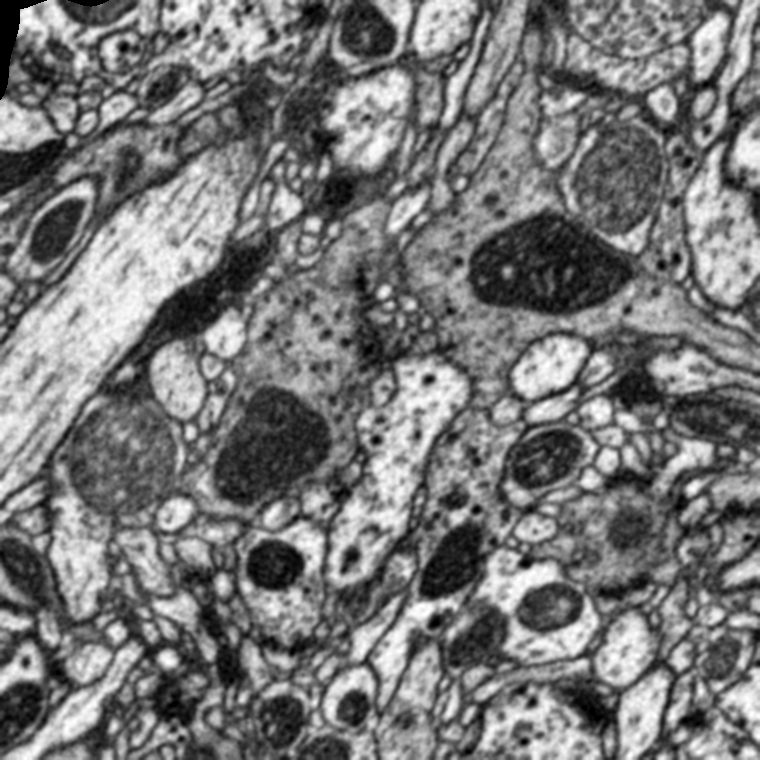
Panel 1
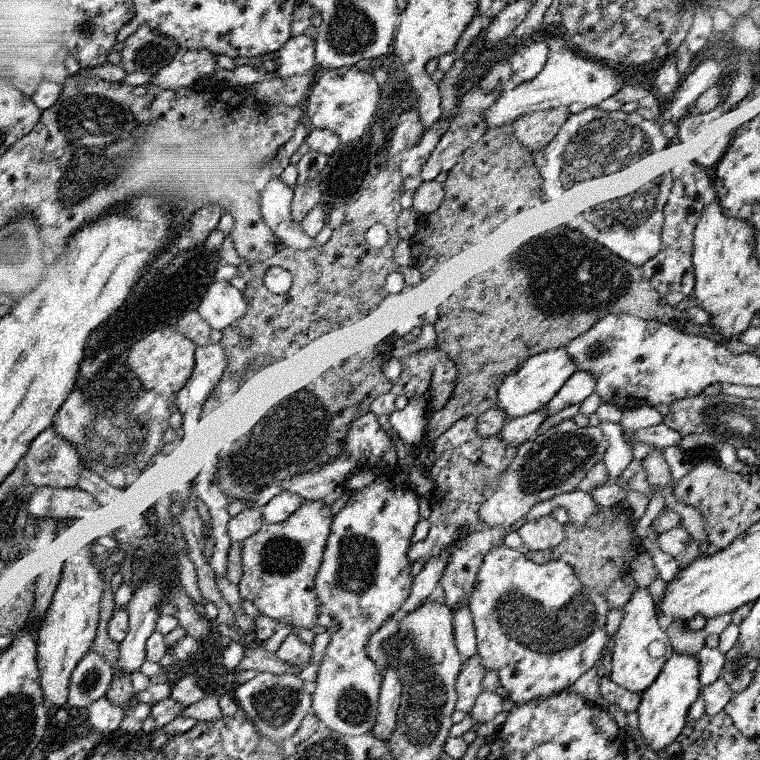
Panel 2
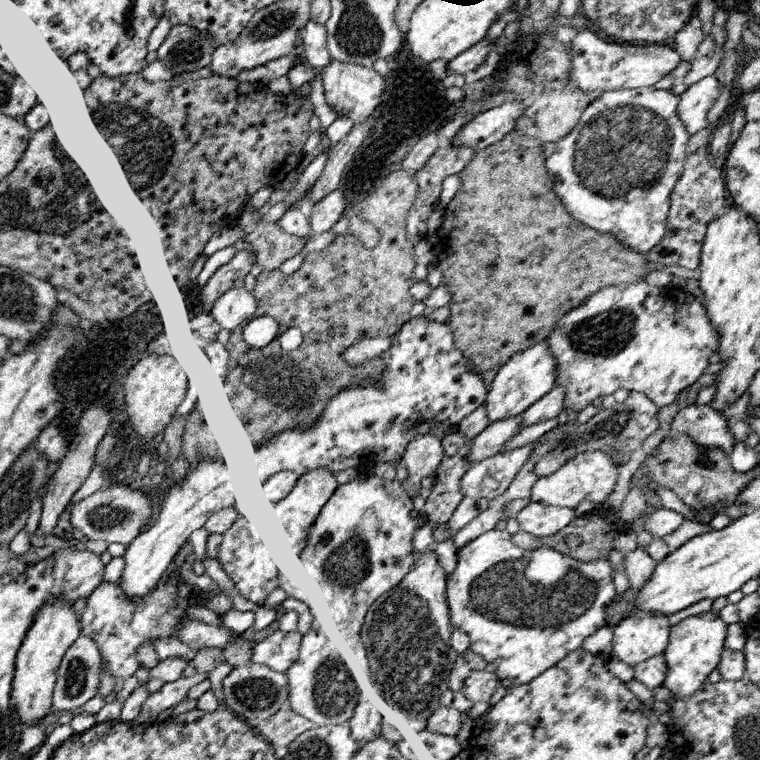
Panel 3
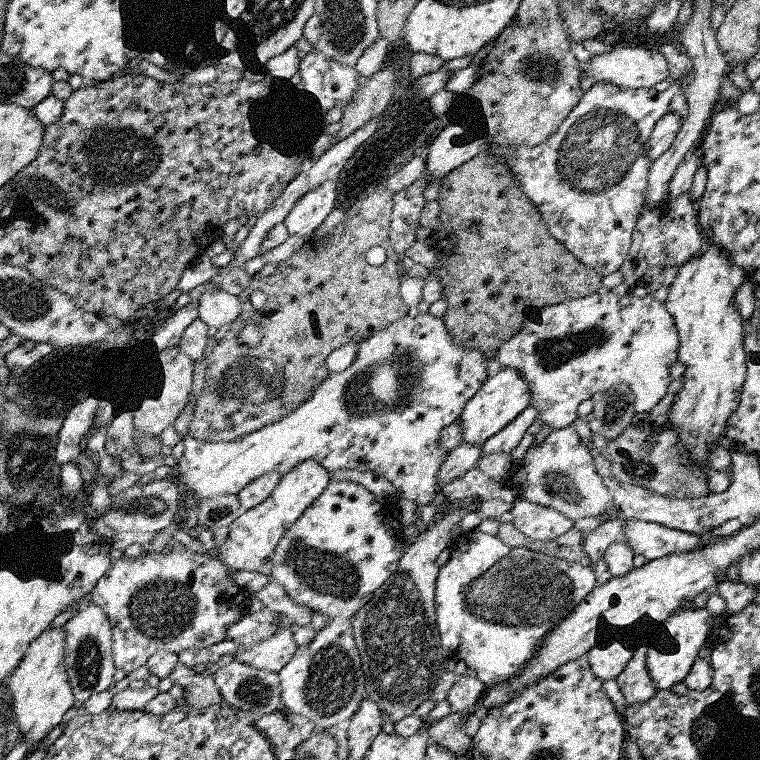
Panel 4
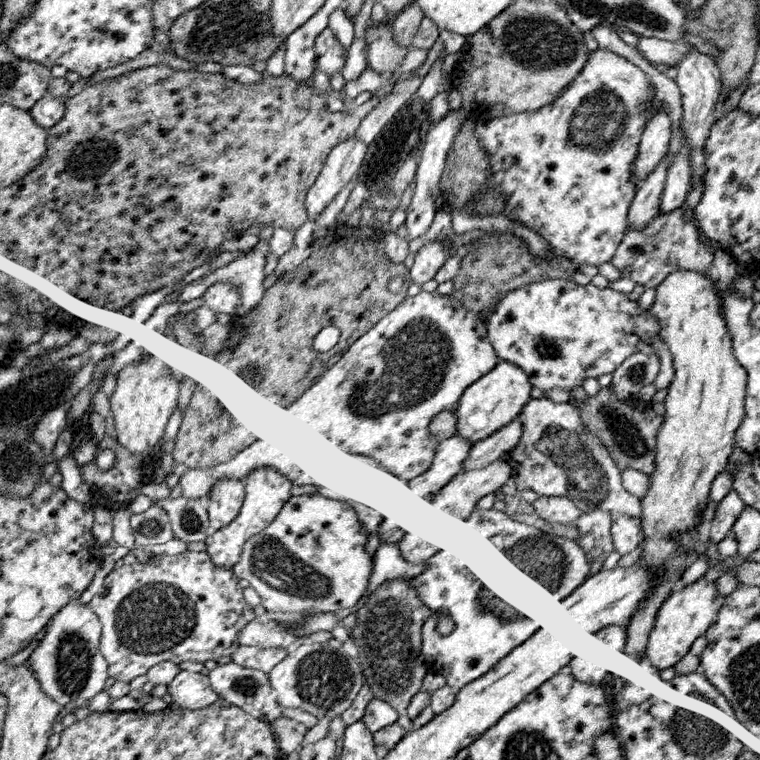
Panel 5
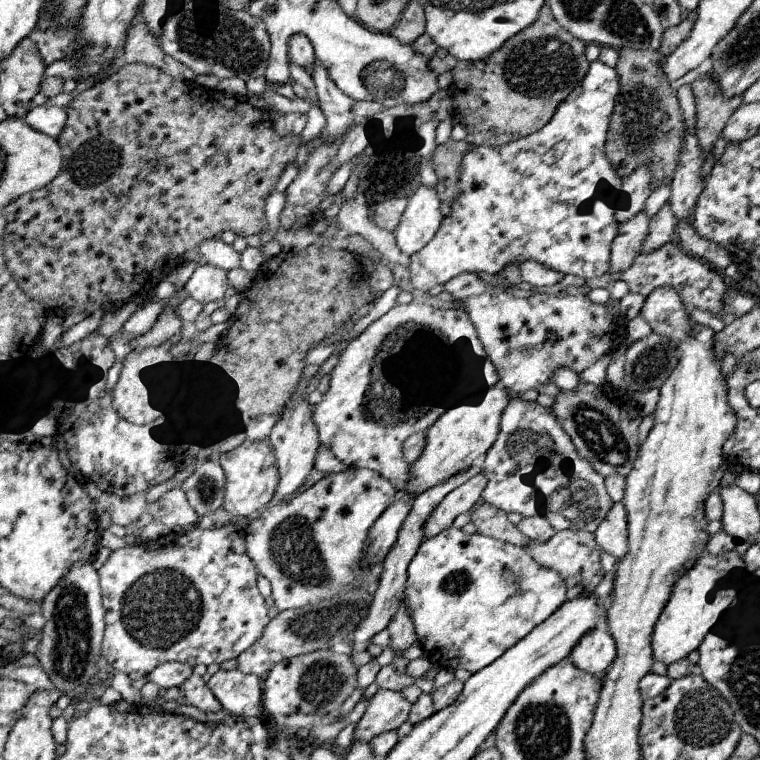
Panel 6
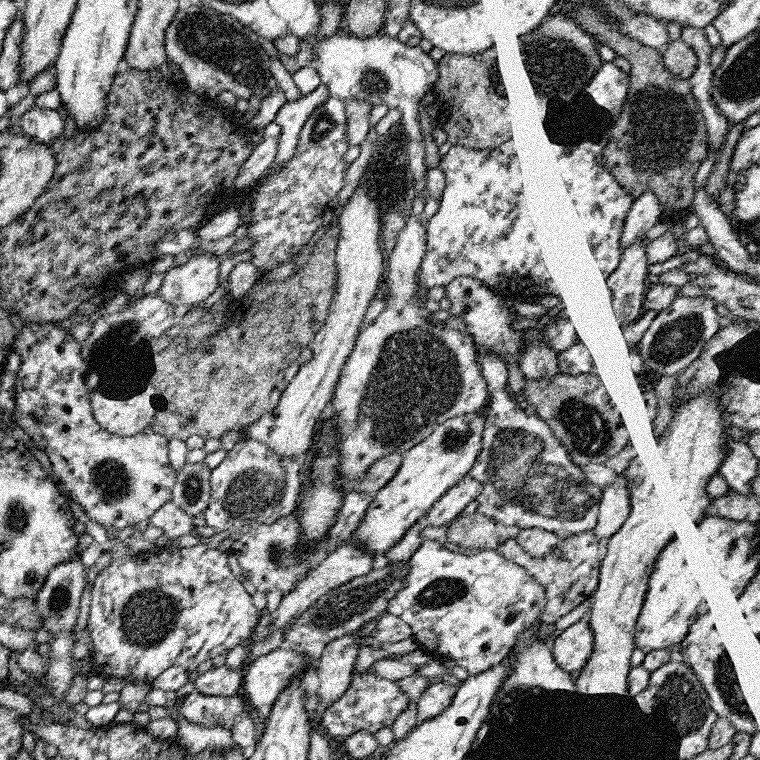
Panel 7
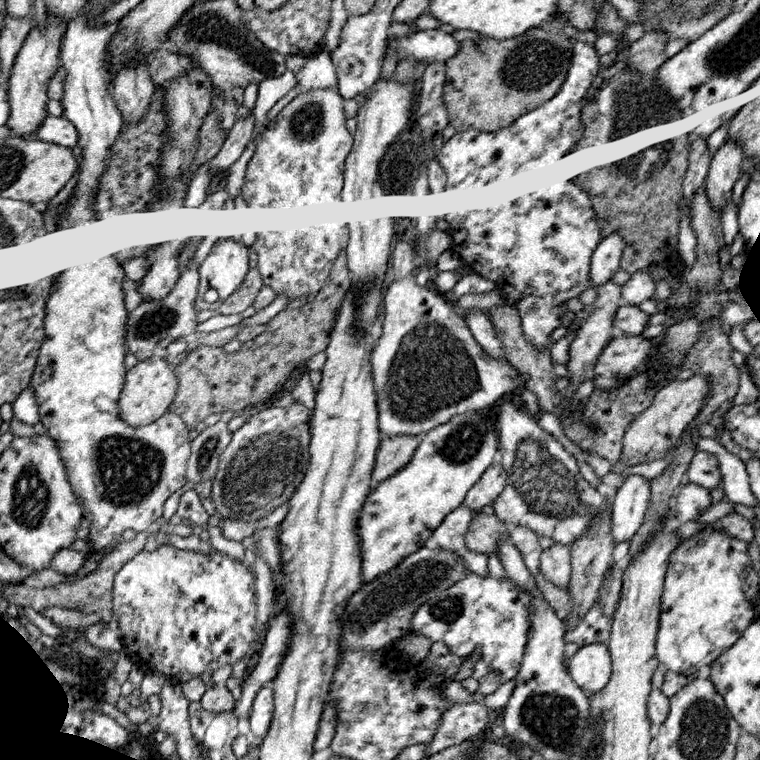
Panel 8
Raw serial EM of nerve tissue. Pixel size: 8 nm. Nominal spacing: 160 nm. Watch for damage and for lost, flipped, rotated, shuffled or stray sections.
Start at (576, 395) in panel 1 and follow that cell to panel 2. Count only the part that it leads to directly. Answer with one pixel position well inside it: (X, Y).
(516, 433)

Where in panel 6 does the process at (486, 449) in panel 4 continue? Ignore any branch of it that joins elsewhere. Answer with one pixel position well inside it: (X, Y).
(393, 584)

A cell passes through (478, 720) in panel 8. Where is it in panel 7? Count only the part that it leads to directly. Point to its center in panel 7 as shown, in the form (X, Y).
(434, 700)

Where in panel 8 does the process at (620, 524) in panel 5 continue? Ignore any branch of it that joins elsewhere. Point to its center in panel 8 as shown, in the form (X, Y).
(630, 508)

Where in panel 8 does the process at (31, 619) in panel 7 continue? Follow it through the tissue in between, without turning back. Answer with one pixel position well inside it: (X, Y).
(95, 592)

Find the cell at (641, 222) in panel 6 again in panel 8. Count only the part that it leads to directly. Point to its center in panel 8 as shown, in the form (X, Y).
(585, 352)

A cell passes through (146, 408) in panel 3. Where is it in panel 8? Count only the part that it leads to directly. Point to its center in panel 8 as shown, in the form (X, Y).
(152, 388)

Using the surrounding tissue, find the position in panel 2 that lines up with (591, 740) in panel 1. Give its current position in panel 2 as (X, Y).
(613, 759)

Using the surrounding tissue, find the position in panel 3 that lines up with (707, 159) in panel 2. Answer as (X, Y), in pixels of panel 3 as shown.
(726, 139)

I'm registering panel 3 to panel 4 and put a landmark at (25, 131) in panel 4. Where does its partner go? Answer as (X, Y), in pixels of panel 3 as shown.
(10, 140)

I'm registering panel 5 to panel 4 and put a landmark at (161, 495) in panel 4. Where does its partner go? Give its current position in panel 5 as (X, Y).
(148, 517)

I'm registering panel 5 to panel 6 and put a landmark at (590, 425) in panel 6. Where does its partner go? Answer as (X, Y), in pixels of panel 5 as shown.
(600, 411)

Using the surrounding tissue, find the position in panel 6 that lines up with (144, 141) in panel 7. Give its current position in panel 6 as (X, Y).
(155, 138)

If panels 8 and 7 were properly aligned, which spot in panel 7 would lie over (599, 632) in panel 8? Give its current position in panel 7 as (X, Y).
(577, 613)

